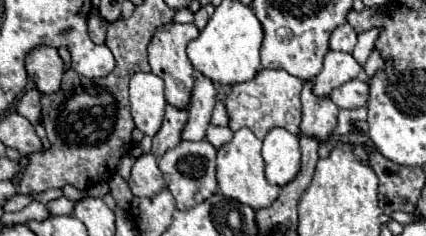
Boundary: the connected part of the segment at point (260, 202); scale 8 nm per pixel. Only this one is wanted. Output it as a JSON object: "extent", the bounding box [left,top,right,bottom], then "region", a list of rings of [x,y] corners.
{"extent":[218,127,280,209],"region":[[[246,127],[238,129],[232,141],[226,143],[222,149],[218,149],[218,189],[220,193],[242,205],[250,205],[252,209],[270,207],[280,191],[278,185],[272,185],[266,179],[264,159],[260,155],[260,149],[262,149],[262,141]]]}

